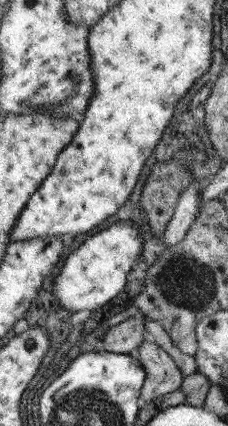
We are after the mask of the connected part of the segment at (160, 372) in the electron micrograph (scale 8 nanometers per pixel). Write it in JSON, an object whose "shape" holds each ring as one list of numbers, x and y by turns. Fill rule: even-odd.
{"shape":[[142,342,134,354,136,358,140,358,146,370,146,380,140,390,140,396,142,400,146,400,146,404,154,402,158,396,180,390,184,380,182,372,158,344]]}

